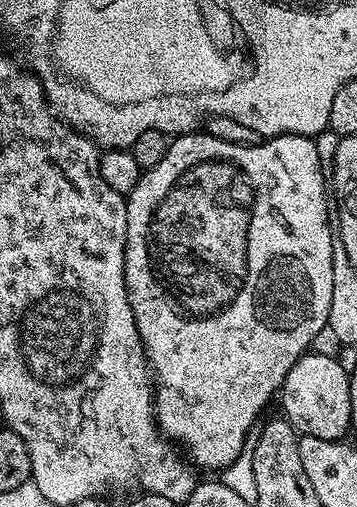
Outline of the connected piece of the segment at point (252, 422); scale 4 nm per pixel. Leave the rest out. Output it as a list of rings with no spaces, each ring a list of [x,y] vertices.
[[[204,131],[182,133],[170,140],[164,159],[155,163],[155,167],[144,170],[139,183],[127,195],[125,286],[141,342],[145,344],[145,358],[149,361],[155,382],[157,424],[162,434],[180,446],[188,460],[202,470],[223,471],[228,465],[235,463],[235,459],[243,451],[248,433],[258,424],[257,416],[260,415],[261,408],[272,397],[274,400],[285,381],[287,371],[291,371],[297,360],[305,356],[319,329],[329,324],[335,229],[331,224],[331,201],[327,196],[327,173],[326,170],[325,173],[321,170],[321,153],[317,150],[317,143],[312,137],[300,137],[294,133],[263,139],[258,145],[227,143]]]

